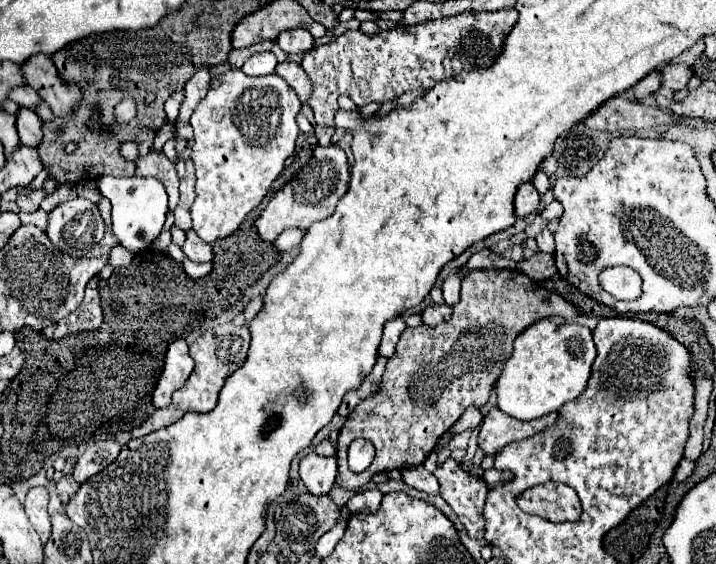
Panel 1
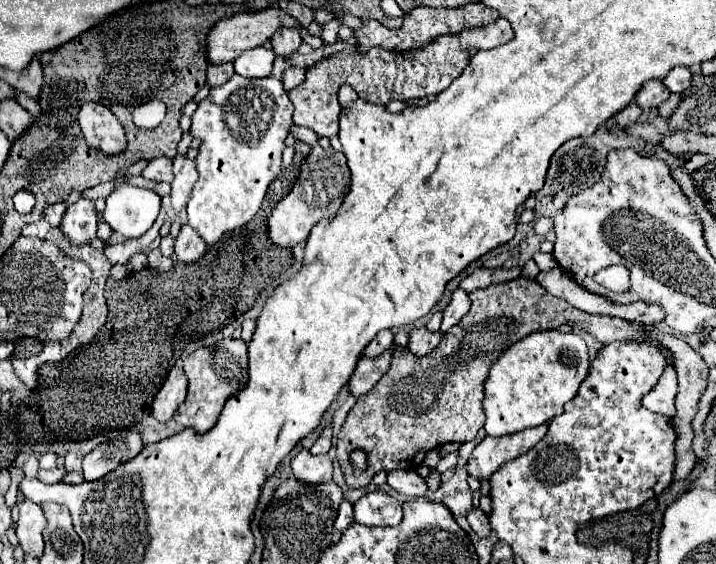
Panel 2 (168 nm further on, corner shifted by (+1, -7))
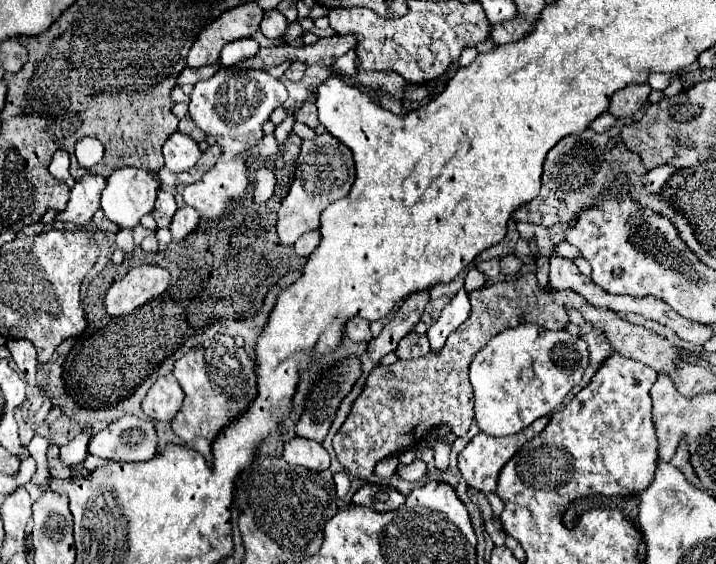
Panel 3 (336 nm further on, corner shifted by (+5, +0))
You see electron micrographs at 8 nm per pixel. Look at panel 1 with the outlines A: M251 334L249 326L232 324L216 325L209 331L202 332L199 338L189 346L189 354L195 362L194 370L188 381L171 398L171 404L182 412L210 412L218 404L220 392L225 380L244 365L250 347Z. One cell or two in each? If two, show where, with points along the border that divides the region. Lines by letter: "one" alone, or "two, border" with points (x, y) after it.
A: one

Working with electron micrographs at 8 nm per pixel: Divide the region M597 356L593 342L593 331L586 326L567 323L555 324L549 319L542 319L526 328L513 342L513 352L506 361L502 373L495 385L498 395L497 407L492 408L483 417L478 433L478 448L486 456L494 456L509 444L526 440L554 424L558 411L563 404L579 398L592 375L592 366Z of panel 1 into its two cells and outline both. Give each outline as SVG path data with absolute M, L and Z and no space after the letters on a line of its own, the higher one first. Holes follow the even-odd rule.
M542 319L526 328L513 342L513 352L495 385L497 407L521 422L537 420L575 398L586 388L597 356L593 331L586 326L555 324Z
M498 407L483 417L478 433L478 448L486 456L494 456L509 444L526 440L554 424L558 412L544 415L529 422L521 422L504 414Z

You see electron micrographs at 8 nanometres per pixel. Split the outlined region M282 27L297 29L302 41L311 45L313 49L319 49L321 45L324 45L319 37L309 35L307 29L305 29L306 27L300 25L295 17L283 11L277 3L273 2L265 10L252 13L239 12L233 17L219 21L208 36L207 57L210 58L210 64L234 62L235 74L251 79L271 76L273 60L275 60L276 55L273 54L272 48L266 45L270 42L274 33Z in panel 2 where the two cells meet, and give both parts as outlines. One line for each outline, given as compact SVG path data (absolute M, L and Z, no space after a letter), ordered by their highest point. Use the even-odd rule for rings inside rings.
M273 2L272 5L265 10L258 10L252 13L239 12L233 17L219 21L214 29L210 31L210 36L208 36L207 57L210 58L210 64L235 62L235 59L237 59L239 55L249 51L249 49L267 45L274 33L282 27L297 29L302 37L302 41L311 45L313 49L319 49L321 45L324 45L324 42L321 41L319 37L309 35L307 29L305 29L306 27L300 25L299 21L295 20L295 17L283 11L277 3Z
M266 45L249 49L235 59L235 74L251 79L271 76L275 57L272 48Z

